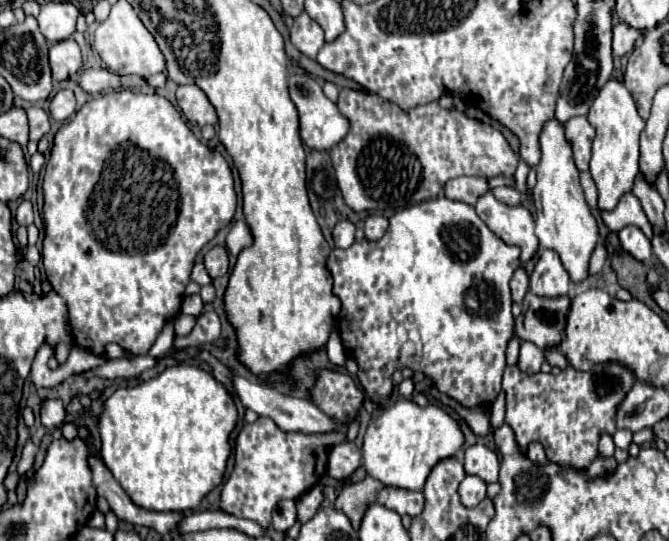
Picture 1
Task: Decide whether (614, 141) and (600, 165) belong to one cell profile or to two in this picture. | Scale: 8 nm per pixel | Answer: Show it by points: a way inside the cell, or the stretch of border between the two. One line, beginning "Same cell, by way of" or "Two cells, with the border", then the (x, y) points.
Same cell, by way of (602, 153)

